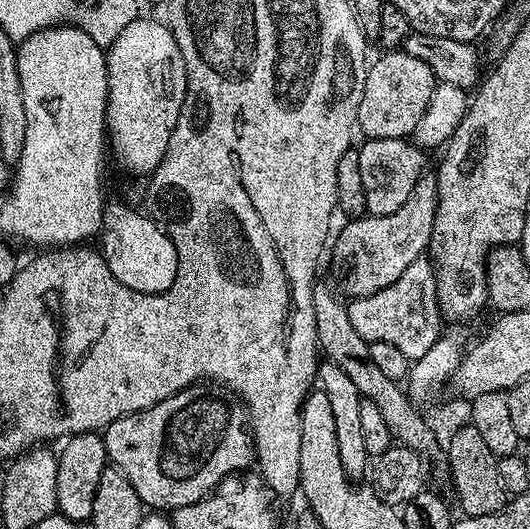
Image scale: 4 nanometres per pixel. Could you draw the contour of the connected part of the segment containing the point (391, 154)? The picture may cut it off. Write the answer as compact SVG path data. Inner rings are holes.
M377 138L376 140L364 139L363 145L357 148L361 162L361 183L365 185L365 212L368 216L388 216L393 210L405 206L407 199L413 194L413 186L425 175L423 168L427 164L424 149L410 139L404 138Z

